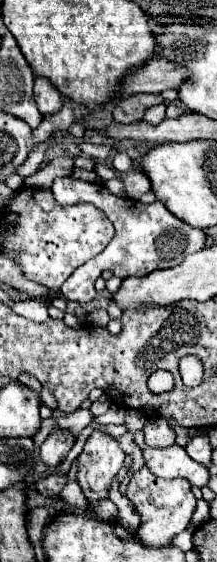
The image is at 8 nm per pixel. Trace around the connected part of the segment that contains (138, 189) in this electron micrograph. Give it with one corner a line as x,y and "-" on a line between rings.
128,171
128,177
124,179
124,187
126,187
126,195
130,199
140,199
144,193
148,193
152,189
150,179
142,171

